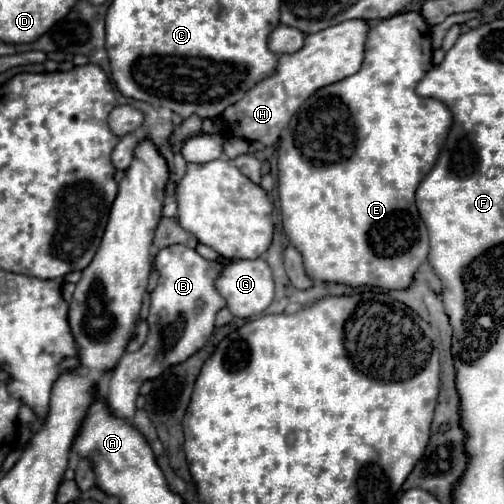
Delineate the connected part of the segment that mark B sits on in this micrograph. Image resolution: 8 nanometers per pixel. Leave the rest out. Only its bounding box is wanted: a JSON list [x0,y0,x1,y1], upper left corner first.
[106,244,226,420]

